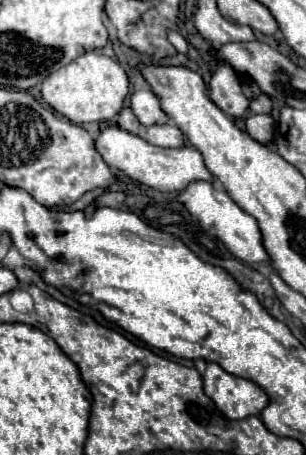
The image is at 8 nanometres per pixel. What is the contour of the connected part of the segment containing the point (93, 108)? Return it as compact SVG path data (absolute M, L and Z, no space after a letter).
M85 52L71 64L63 66L61 70L49 74L43 80L41 86L41 96L43 100L61 116L75 124L85 124L85 122L101 122L101 120L111 120L119 114L123 108L123 102L129 94L129 76L121 68L121 64L105 54L97 52Z

